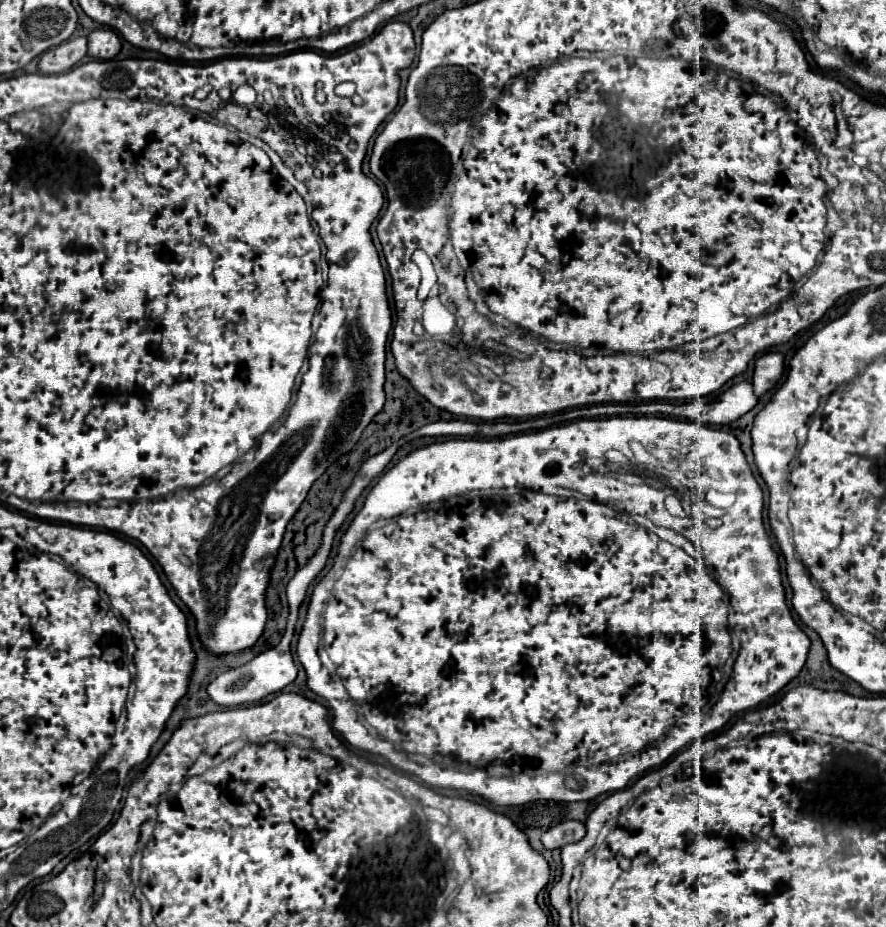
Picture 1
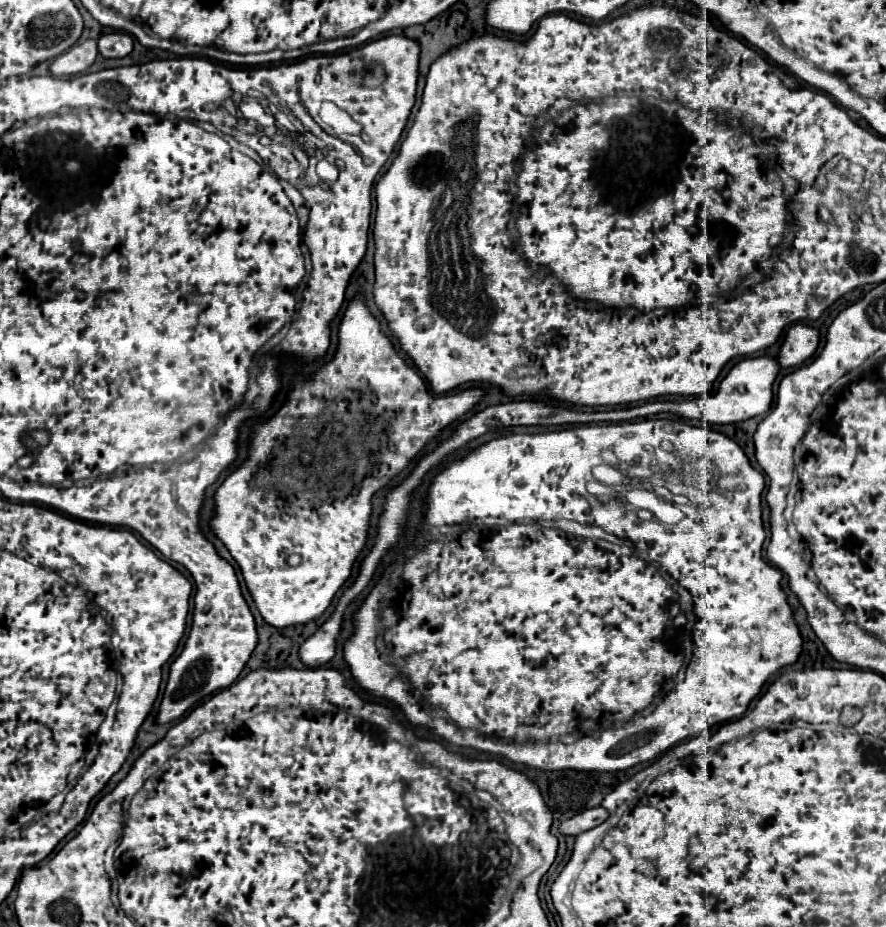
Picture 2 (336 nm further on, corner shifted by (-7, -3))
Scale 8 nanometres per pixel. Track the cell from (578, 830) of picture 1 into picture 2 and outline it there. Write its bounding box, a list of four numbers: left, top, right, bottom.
[560,806,608,836]

